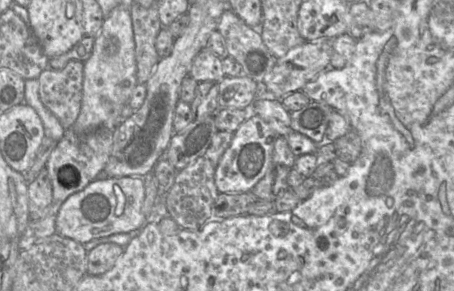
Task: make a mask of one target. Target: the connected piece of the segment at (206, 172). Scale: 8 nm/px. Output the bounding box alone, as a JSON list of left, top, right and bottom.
[164,131,257,231]

